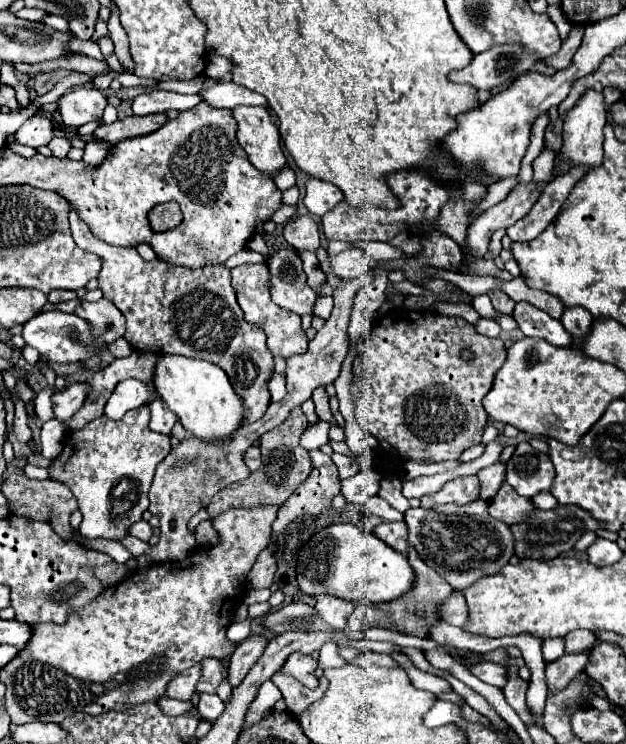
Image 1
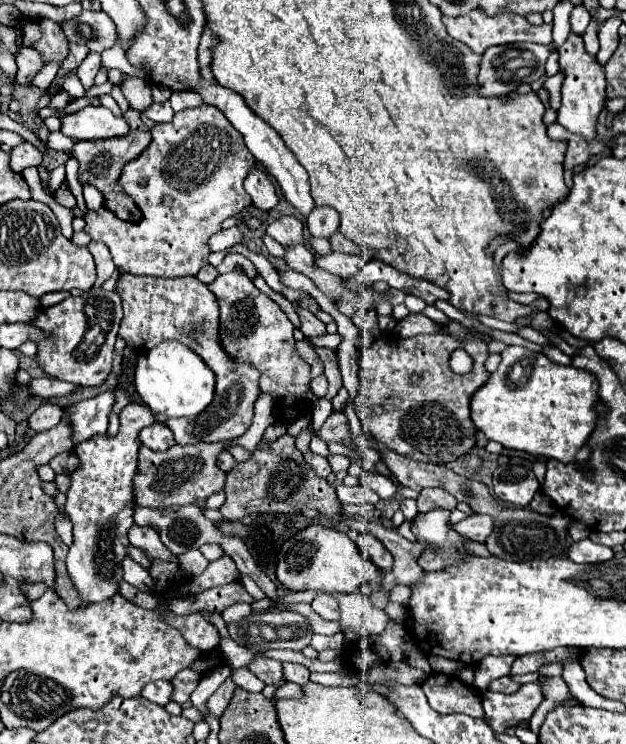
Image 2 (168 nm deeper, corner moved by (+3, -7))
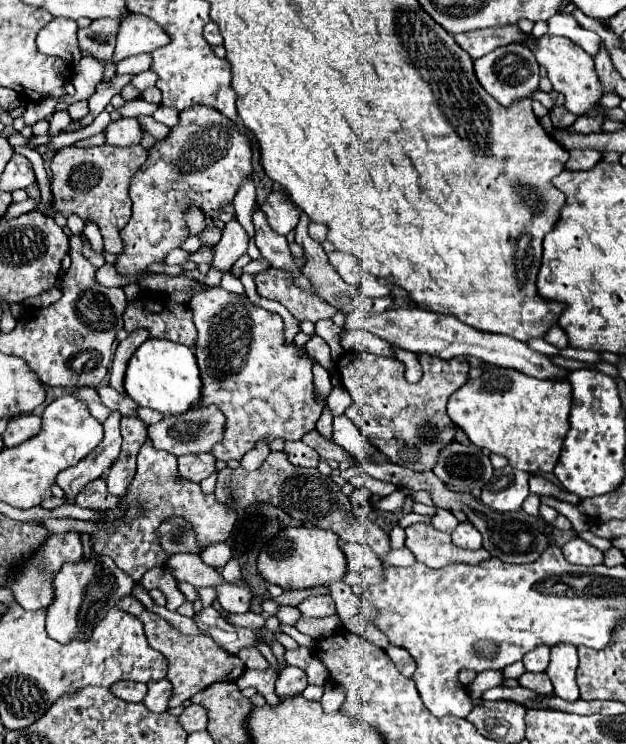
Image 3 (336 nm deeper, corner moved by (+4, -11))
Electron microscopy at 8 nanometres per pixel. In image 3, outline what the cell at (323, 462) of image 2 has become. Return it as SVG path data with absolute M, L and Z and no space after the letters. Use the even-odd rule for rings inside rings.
M287 441L283 451L289 455L289 461L299 467L317 467L321 459L319 453L309 445L305 445L303 441Z

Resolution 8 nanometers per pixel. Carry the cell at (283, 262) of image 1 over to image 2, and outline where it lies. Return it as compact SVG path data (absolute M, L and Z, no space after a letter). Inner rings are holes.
M300 309L298 311L298 317L300 317L300 331L306 335L306 337L320 337L326 333L326 325L310 311L306 309Z

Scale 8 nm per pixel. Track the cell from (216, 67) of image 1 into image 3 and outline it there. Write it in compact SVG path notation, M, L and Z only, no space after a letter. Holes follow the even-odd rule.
M209 21L209 23L207 23L207 27L205 27L203 35L205 35L205 39L207 39L213 47L223 43L223 37L221 37L221 33L219 33L219 27L217 27L217 23L213 23L213 21Z

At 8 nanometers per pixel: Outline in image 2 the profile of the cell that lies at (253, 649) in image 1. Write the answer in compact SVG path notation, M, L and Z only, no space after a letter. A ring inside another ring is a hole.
M226 679L226 683L222 683L222 685L212 693L212 697L206 701L208 713L214 715L214 717L220 717L220 715L224 713L226 705L228 705L228 701L230 701L234 689L236 689L236 685L232 683L232 679Z

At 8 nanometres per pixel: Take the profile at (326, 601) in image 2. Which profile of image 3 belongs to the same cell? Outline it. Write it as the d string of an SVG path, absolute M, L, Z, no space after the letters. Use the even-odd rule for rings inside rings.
M329 595L307 597L297 607L303 613L303 617L311 617L311 619L323 619L323 617L335 615L335 603L333 603L333 599Z

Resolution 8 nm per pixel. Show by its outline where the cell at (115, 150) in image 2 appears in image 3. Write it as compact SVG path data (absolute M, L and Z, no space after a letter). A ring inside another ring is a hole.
M141 145L131 147L65 147L59 149L51 161L53 171L53 195L55 195L55 209L69 217L77 213L81 219L93 219L105 239L105 251L117 255L123 249L123 241L119 231L131 219L131 197L129 197L129 179L131 175L145 163L147 151Z

